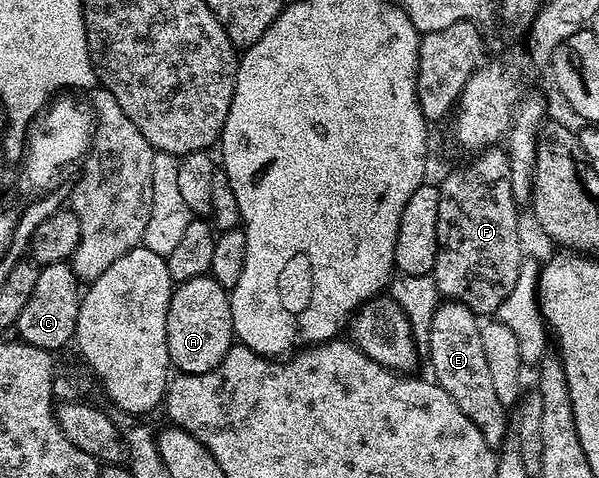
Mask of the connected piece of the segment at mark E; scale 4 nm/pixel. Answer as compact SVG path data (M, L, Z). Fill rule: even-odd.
M443 300L432 316L430 336L430 365L434 368L433 380L452 395L456 407L476 423L480 435L489 445L501 446L507 440L506 413L507 406L496 399L496 390L492 384L492 374L484 360L484 347L480 343L480 331L483 322L479 314L472 312L458 301Z

